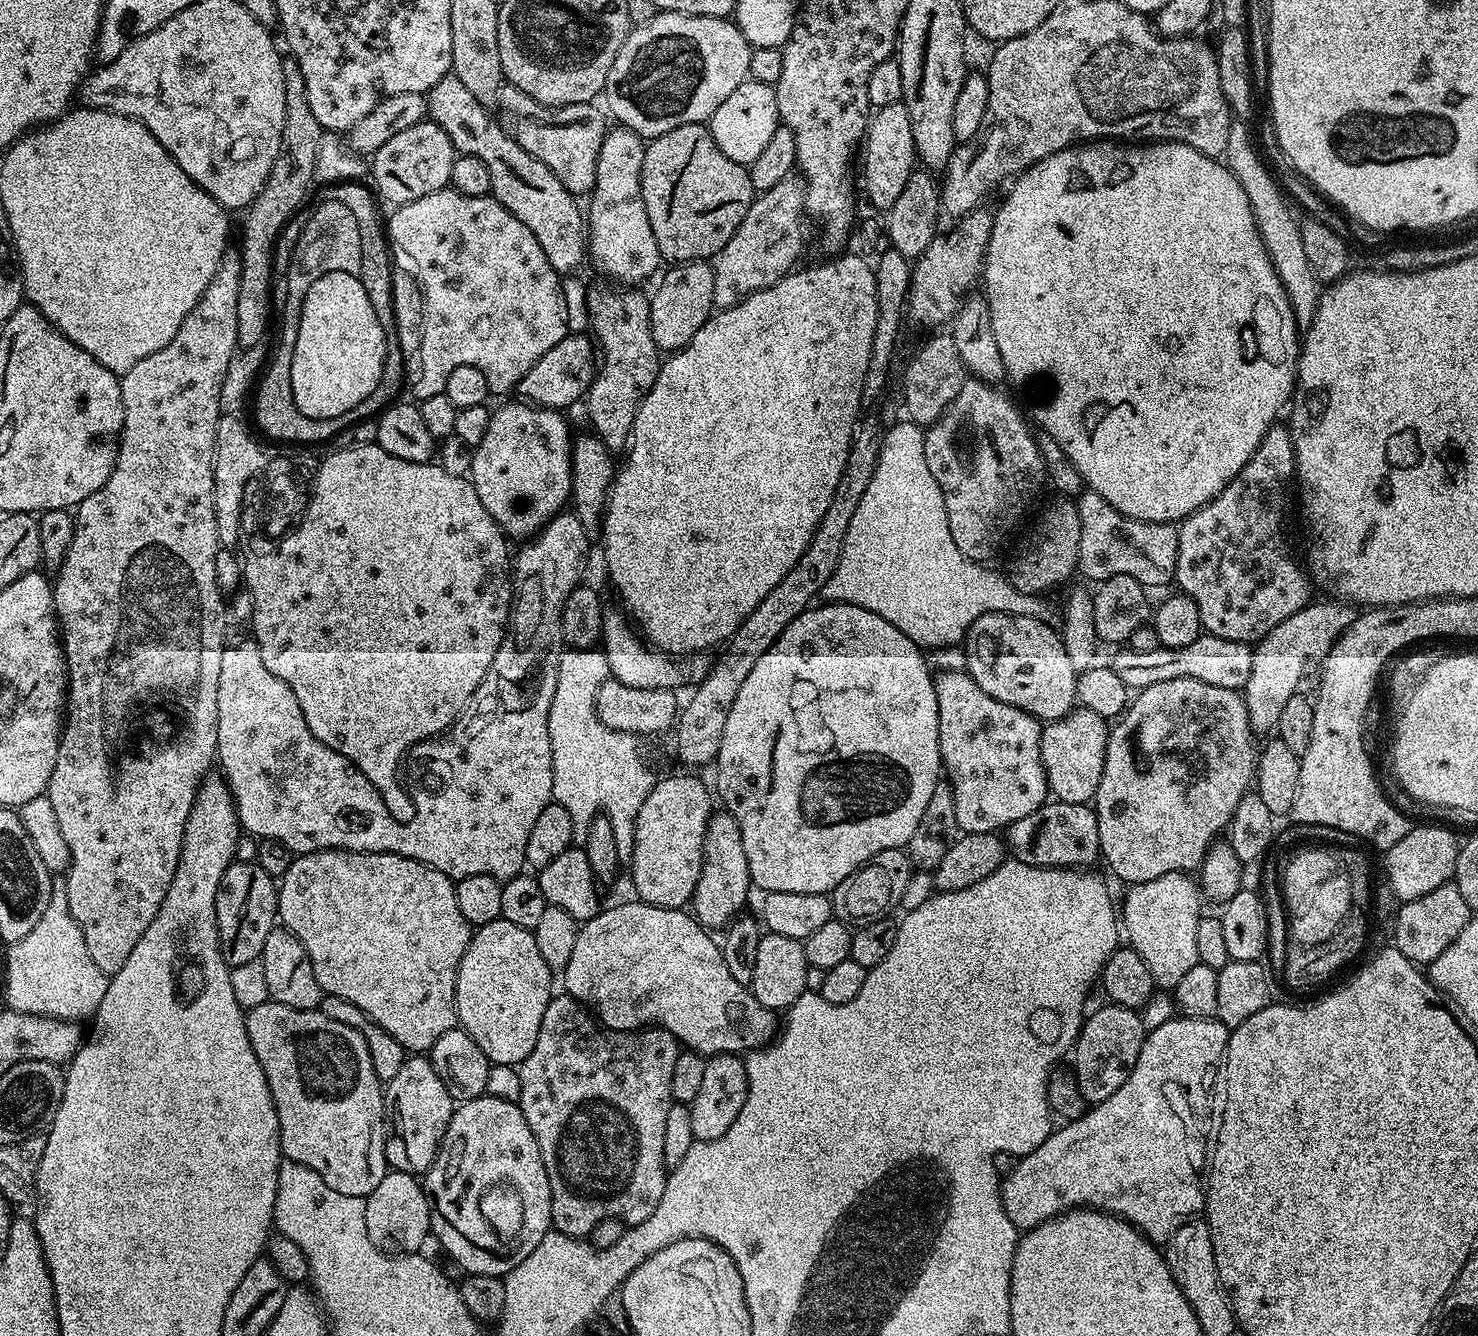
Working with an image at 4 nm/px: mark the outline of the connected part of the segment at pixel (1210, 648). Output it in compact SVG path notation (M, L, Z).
M1202 634L1190 646L1181 648L1155 648L1154 650L1134 650L1125 647L1110 660L1115 671L1129 690L1139 690L1154 686L1154 682L1170 682L1170 678L1194 678L1210 686L1222 686L1226 690L1240 692L1250 682L1253 649L1243 640L1227 640Z

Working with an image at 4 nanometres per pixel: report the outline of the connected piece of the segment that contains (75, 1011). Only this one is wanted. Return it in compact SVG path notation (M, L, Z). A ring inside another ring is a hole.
M63 879L52 881L50 902L46 906L42 918L18 943L11 945L8 951L8 1004L14 1012L29 1012L35 1016L53 1016L56 1020L83 1021L83 1016L91 1017L100 1007L102 998L108 989L109 977L98 966L94 966L94 958L90 958L90 950L86 950L86 938L74 922L70 914L70 906L66 902L66 886Z

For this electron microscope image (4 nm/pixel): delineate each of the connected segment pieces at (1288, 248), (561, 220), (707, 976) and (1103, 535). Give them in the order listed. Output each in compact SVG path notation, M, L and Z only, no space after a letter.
M1234 122L1230 126L1226 164L1236 175L1236 181L1240 183L1242 190L1248 196L1252 213L1256 219L1256 228L1260 232L1264 249L1268 251L1268 256L1284 284L1284 289L1288 291L1288 300L1292 303L1293 312L1296 313L1297 325L1307 326L1312 323L1312 316L1316 312L1318 281L1312 275L1310 262L1306 262L1306 254L1302 250L1302 234L1297 217L1292 217L1292 212L1288 209L1287 202L1284 201L1286 196L1277 177L1273 175L1269 165L1262 159L1257 145L1254 143L1253 133L1251 132L1251 136L1244 124L1247 123Z
M451 74L443 76L437 84L433 84L426 93L426 112L430 117L431 123L440 127L450 138L453 149L461 156L473 156L485 164L489 170L489 182L491 184L491 195L500 201L500 204L518 222L522 222L538 238L538 246L542 246L542 254L550 262L550 266L555 272L561 274L575 273L576 267L586 260L586 224L582 219L582 208L576 205L577 197L568 192L567 188L562 186L562 182L544 165L538 158L532 157L518 144L516 139L510 138L509 133L503 132L498 125L492 121L493 113L484 108L458 82L458 78Z
M635 902L636 904L620 904L617 908L605 907L597 912L593 920L585 921L576 933L573 953L570 954L570 962L562 973L562 979L566 986L565 991L577 1001L590 1009L603 1027L613 1028L615 1032L630 1032L643 1029L645 1026L665 1028L685 1049L699 1052L705 1057L711 1058L721 1054L744 1054L749 1050L764 1047L777 1035L777 1013L773 1009L762 1006L754 998L754 994L745 985L730 974L730 966L726 966L721 945L712 941L713 933L700 925L695 916L679 908L659 908L653 904Z
M1091 490L1081 491L1075 505L1080 515L1078 568L1081 573L1084 571L1093 582L1108 580L1118 574L1130 574L1130 578L1145 586L1173 583L1176 575L1178 531L1172 524L1155 524L1124 516L1114 510L1110 502Z

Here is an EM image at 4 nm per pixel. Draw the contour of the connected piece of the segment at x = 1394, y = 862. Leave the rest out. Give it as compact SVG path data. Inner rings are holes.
M1409 827L1406 838L1387 849L1385 856L1388 857L1384 860L1386 882L1394 890L1396 899L1403 902L1422 898L1422 894L1430 894L1430 890L1449 883L1456 875L1457 851L1458 839L1446 829Z

